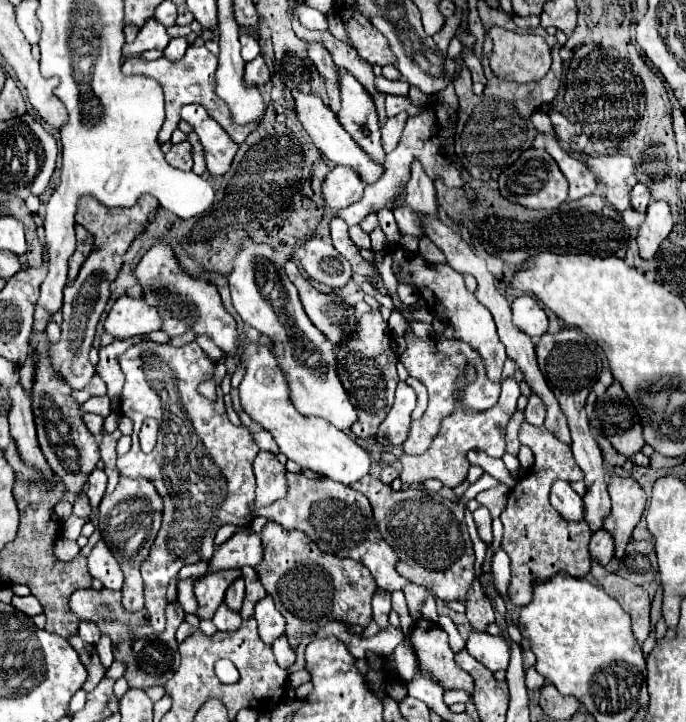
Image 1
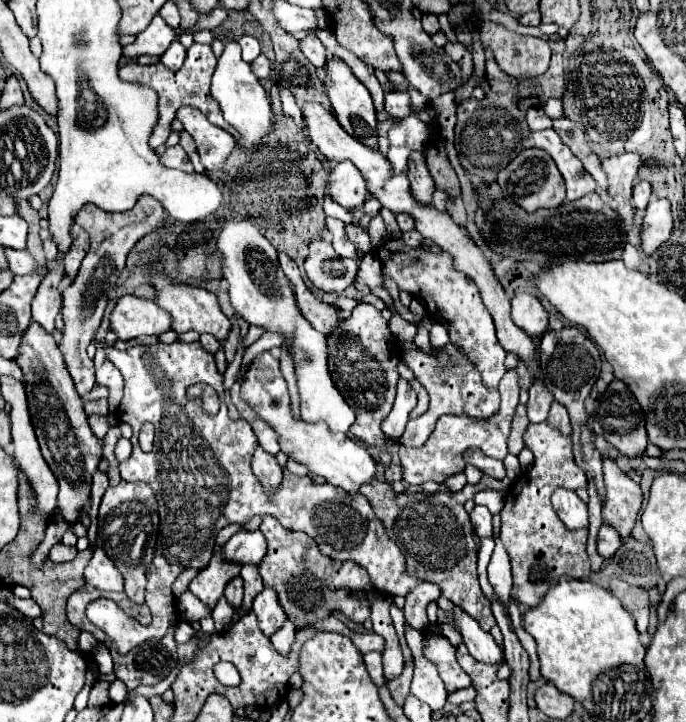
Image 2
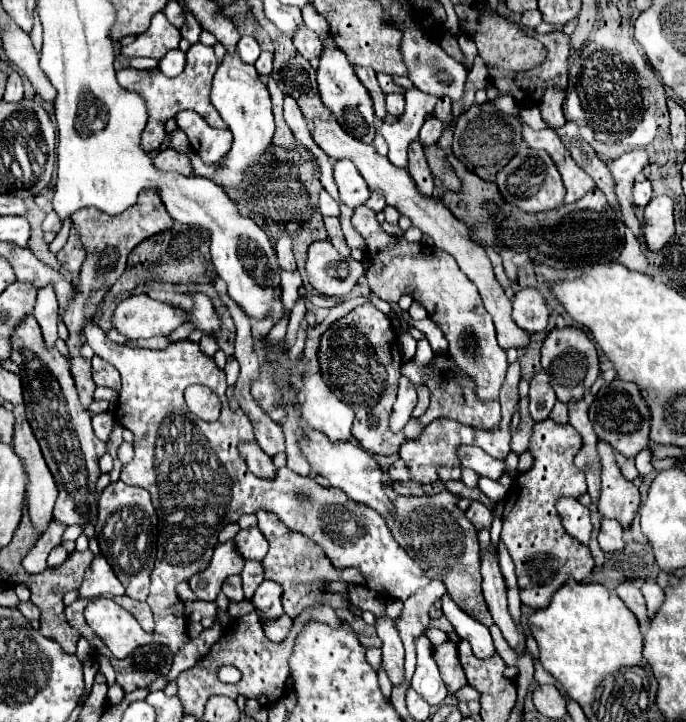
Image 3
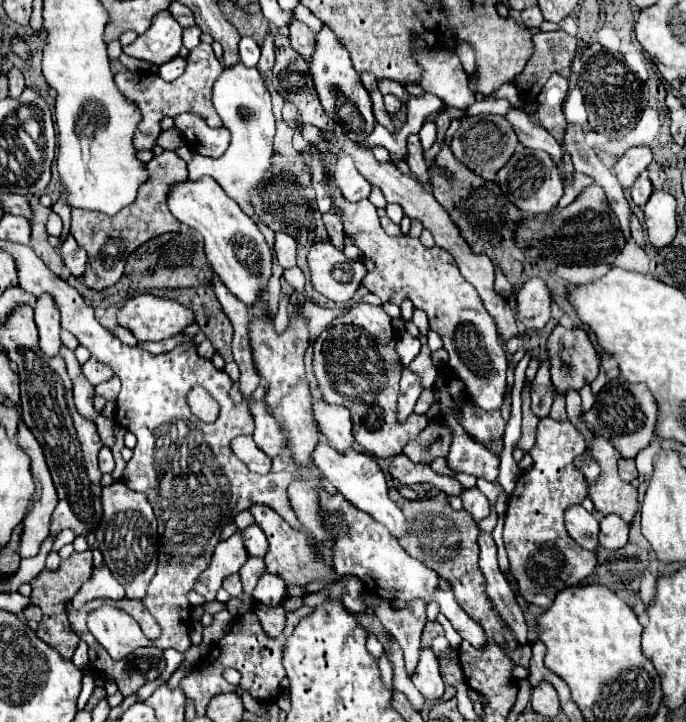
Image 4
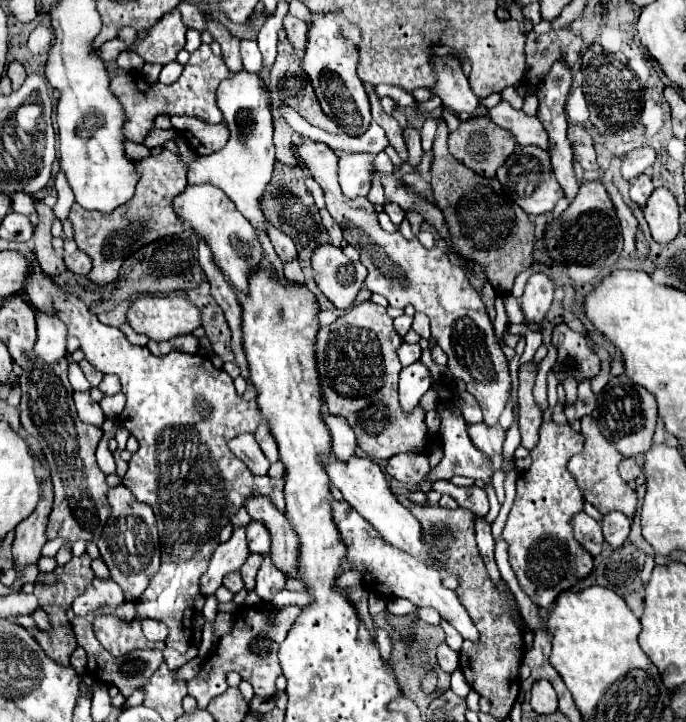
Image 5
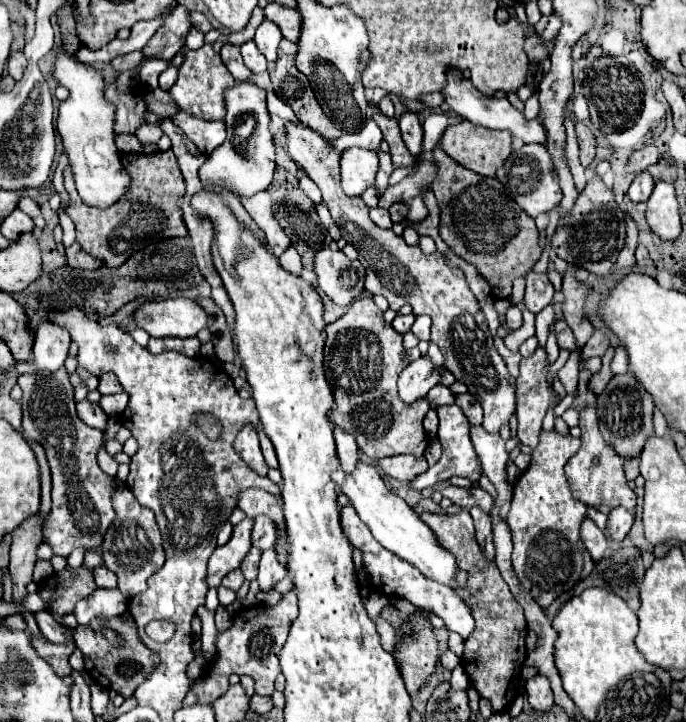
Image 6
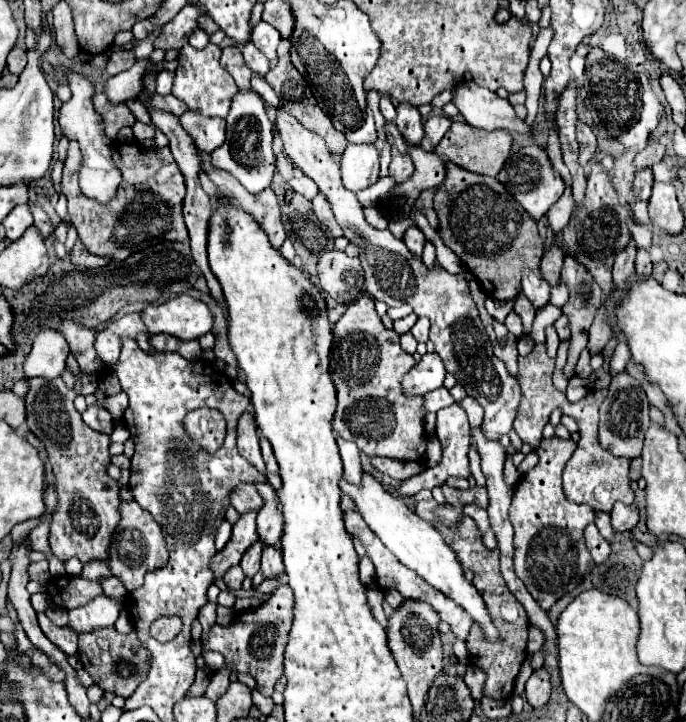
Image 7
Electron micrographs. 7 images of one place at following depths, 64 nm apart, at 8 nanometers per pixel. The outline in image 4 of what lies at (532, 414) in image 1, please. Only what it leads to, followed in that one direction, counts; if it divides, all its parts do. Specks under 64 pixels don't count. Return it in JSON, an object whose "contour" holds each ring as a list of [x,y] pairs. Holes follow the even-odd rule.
{"contour":[[[546,358],[542,360],[538,374],[532,380],[532,412],[538,418],[548,416],[552,400],[554,400],[554,394],[552,394],[552,382],[550,382],[550,362]]]}

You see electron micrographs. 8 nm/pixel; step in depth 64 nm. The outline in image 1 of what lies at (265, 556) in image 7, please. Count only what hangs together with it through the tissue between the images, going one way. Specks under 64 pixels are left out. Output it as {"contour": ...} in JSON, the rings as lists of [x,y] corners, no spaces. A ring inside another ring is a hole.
{"contour":[[[264,596],[256,602],[254,608],[254,618],[258,622],[258,634],[266,644],[272,644],[274,638],[278,638],[284,632],[286,620],[284,616],[276,610],[272,596]]]}

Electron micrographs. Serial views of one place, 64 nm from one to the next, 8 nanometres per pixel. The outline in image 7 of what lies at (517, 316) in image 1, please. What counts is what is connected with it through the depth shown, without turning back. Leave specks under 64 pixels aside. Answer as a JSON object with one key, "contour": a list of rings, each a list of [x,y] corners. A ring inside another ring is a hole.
{"contour":[[[540,270],[522,272],[522,292],[534,308],[542,308],[550,300],[550,284],[540,276]]]}

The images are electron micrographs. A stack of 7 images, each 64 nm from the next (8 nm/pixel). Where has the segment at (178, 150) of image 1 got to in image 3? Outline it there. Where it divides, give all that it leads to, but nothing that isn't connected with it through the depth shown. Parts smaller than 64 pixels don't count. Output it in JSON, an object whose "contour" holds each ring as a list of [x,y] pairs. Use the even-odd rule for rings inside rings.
{"contour":[[[172,148],[162,150],[156,158],[154,158],[154,166],[162,172],[180,172],[184,176],[192,174],[192,164],[188,164],[188,156],[180,154]]]}

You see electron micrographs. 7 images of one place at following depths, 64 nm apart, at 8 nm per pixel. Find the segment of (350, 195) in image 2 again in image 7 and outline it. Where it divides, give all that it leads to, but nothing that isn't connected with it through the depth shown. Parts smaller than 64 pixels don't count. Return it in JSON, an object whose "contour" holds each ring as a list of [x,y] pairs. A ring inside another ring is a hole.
{"contour":[[[348,144],[342,154],[342,180],[352,192],[364,190],[378,180],[380,150],[376,144]]]}

